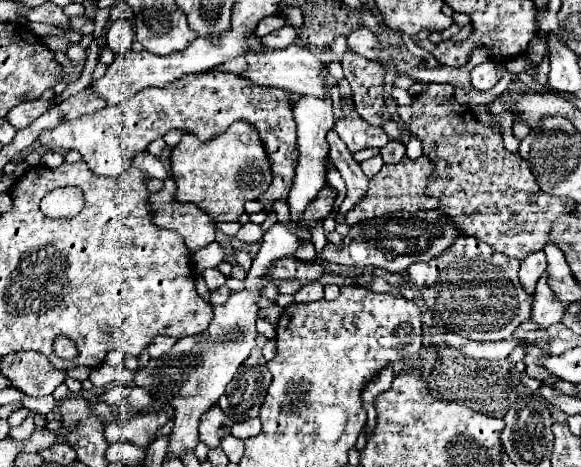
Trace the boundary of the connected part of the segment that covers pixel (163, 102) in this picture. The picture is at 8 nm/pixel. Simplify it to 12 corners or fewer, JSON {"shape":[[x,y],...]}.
{"shape":[[204,72],[44,130],[120,176],[174,128],[210,140],[236,120],[258,128],[286,200],[296,136],[286,90]]}

